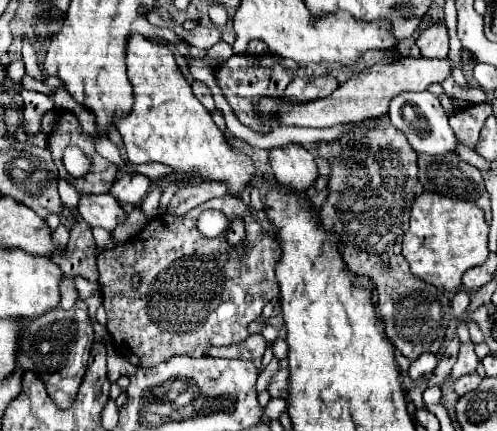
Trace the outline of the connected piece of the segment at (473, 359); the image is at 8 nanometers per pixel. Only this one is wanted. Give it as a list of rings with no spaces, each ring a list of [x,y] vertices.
[[[461,343],[459,359],[457,359],[457,363],[453,365],[447,383],[453,383],[455,379],[459,379],[459,377],[463,377],[463,375],[473,373],[475,367],[477,367],[477,363],[479,363],[479,357],[477,357],[475,351],[473,351],[473,343]]]

